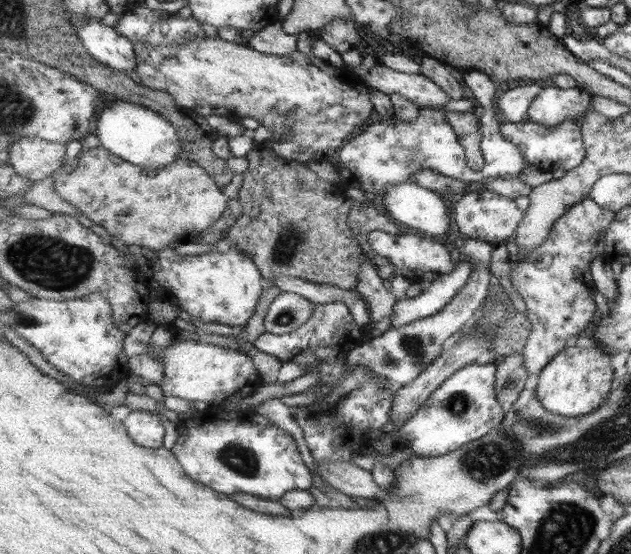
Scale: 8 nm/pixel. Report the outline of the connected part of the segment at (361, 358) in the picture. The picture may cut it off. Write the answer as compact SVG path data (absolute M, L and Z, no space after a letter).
M466 238L461 248L462 261L471 262L473 273L469 283L459 291L459 294L446 308L434 316L417 320L406 324L401 328L389 328L379 337L371 338L370 342L358 346L348 356L348 370L353 370L360 364L368 365L369 368L379 373L379 376L391 378L398 387L407 386L423 375L424 370L433 364L433 361L442 355L448 344L456 339L463 328L470 326L479 315L479 310L484 306L489 289L495 282L489 264L491 254L495 250L495 244L488 241Z

